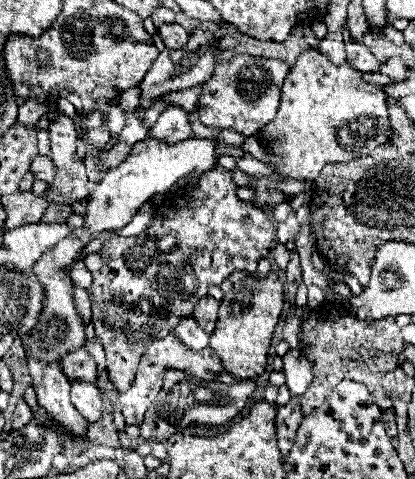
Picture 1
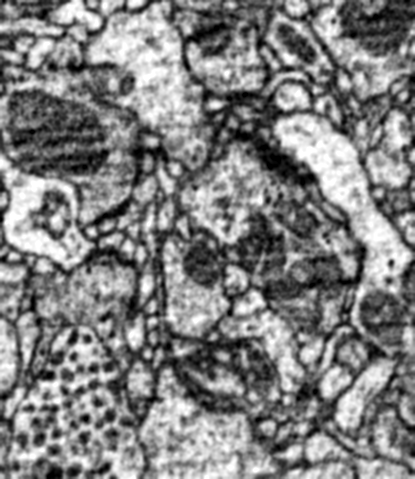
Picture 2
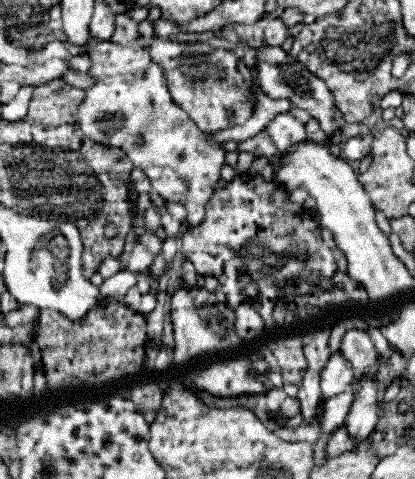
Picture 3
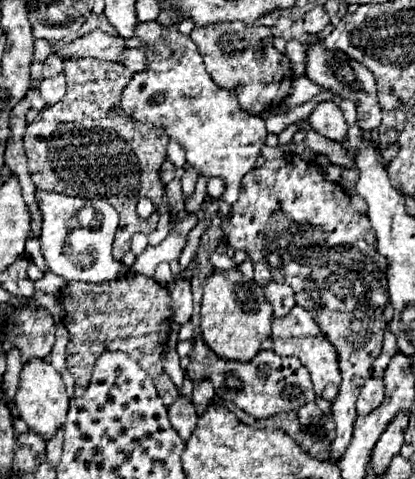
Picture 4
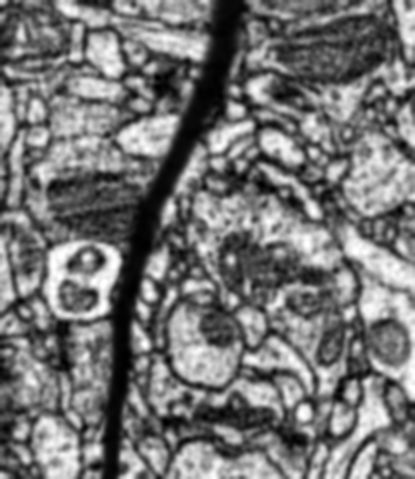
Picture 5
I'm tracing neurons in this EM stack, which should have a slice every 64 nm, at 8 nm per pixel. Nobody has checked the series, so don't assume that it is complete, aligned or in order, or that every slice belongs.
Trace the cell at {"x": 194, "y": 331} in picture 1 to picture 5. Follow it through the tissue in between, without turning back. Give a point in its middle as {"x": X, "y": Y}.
{"x": 275, "y": 354}

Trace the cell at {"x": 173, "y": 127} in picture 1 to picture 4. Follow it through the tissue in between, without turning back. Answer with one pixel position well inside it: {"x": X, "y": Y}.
{"x": 327, "y": 118}

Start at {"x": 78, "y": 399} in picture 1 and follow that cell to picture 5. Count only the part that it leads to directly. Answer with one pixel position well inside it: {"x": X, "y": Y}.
{"x": 342, "y": 418}

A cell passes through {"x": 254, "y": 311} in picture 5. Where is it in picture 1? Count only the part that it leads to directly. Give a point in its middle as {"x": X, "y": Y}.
{"x": 206, "y": 312}

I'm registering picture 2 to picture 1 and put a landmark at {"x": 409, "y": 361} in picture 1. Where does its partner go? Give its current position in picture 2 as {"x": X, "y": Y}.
{"x": 24, "y": 297}

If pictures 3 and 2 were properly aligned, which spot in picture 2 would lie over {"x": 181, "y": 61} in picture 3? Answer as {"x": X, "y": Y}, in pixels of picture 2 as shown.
{"x": 198, "y": 29}

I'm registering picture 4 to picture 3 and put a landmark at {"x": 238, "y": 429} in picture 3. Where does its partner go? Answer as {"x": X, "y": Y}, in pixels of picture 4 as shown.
{"x": 272, "y": 445}

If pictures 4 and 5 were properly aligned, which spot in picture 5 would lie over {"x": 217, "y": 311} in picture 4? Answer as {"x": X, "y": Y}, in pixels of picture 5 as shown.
{"x": 179, "y": 335}

